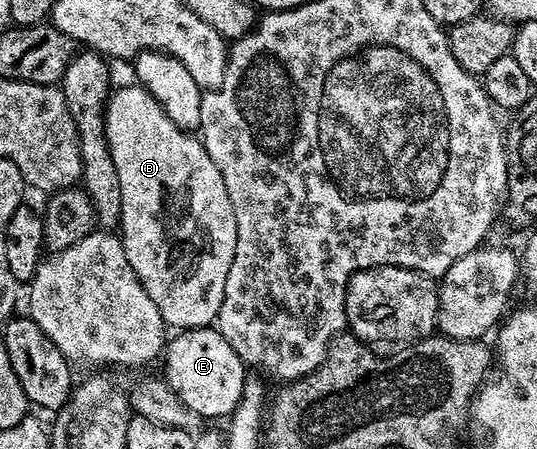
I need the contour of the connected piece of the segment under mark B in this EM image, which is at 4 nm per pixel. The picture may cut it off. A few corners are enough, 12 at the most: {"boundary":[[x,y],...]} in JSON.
{"boundary":[[142,86],[105,105],[125,258],[175,330],[216,323],[221,170]]}

